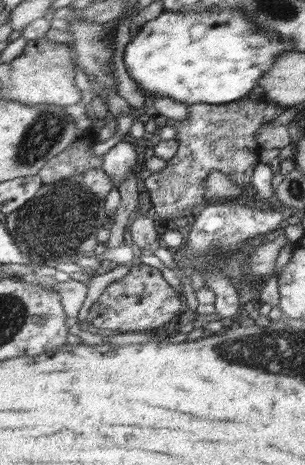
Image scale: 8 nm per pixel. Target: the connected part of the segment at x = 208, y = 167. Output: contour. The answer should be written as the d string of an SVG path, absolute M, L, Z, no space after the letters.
M239 100L219 107L209 103L188 104L190 115L183 121L176 119L160 119L160 123L176 127L178 151L165 169L153 173L145 181L141 181L153 203L152 215L162 219L172 219L182 215L193 215L206 203L205 181L213 171L223 173L233 179L240 189L250 187L251 176L259 163L255 131L263 125L276 121L276 117L286 113L286 108L279 104L255 103L255 101Z

